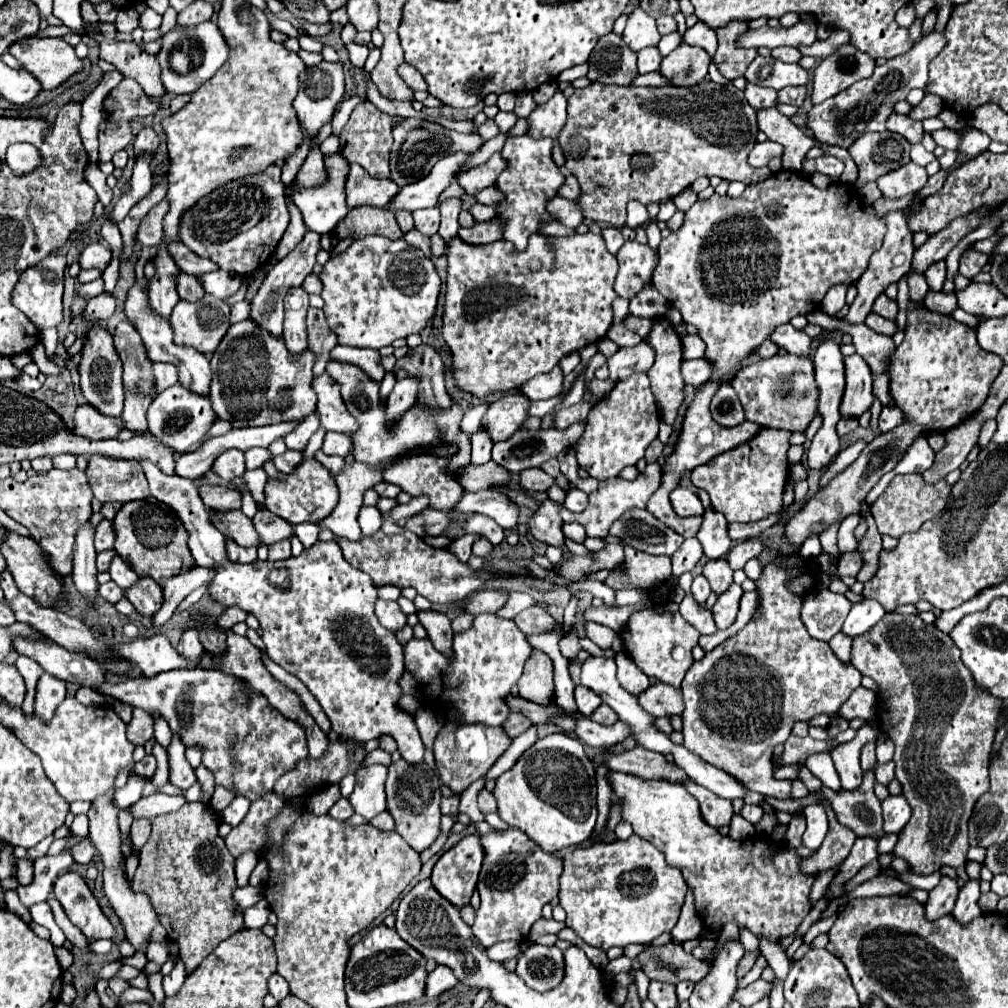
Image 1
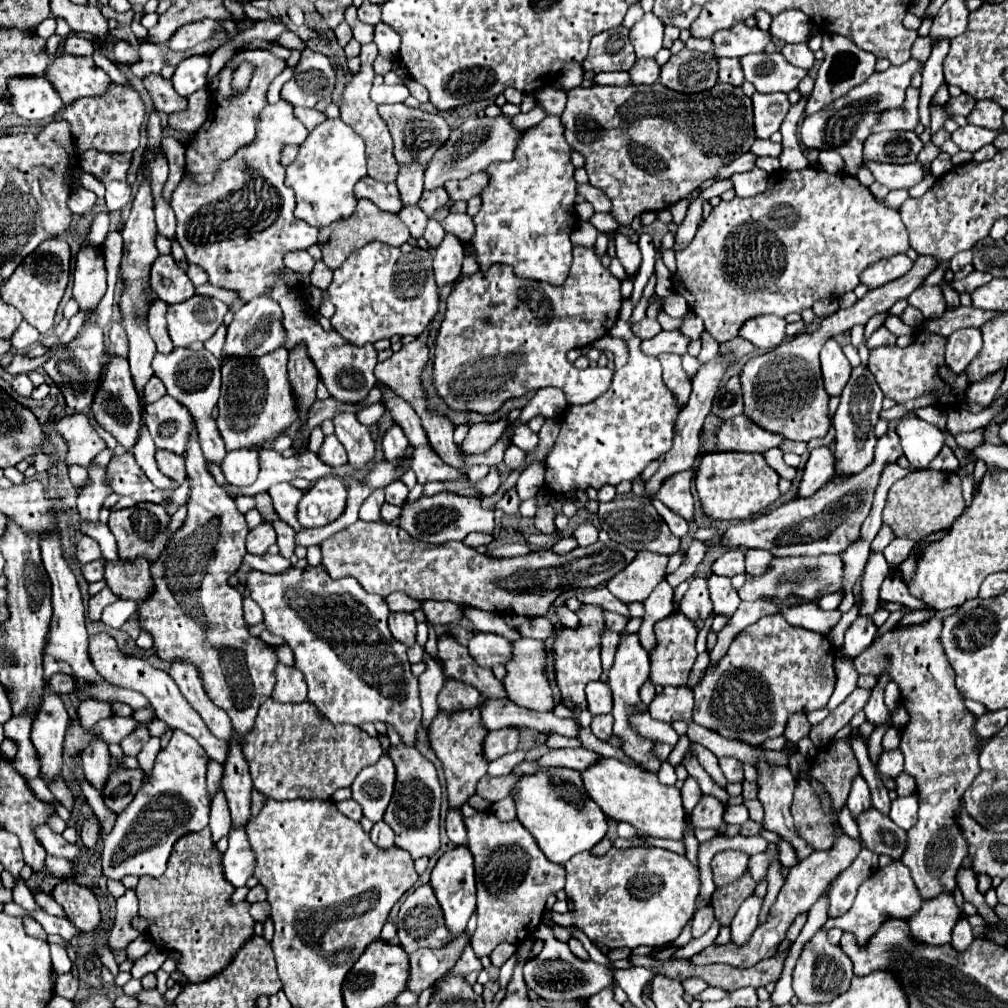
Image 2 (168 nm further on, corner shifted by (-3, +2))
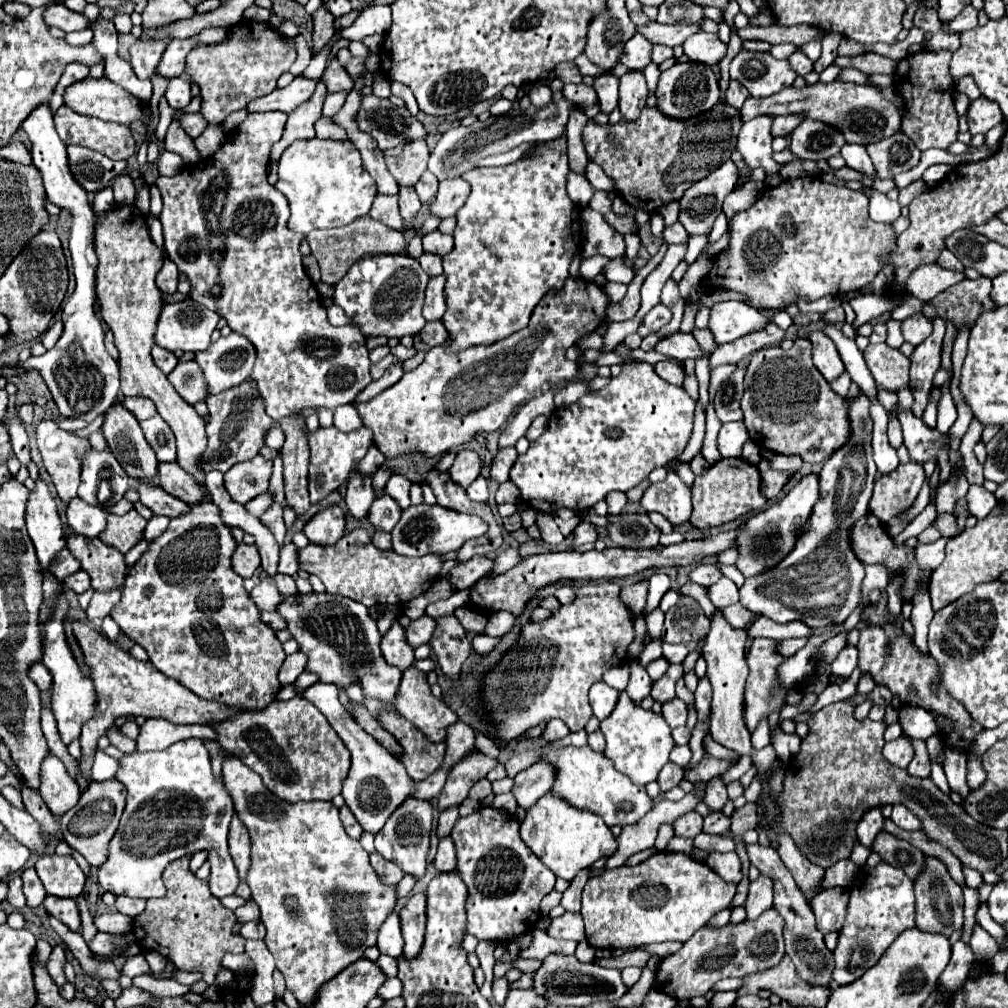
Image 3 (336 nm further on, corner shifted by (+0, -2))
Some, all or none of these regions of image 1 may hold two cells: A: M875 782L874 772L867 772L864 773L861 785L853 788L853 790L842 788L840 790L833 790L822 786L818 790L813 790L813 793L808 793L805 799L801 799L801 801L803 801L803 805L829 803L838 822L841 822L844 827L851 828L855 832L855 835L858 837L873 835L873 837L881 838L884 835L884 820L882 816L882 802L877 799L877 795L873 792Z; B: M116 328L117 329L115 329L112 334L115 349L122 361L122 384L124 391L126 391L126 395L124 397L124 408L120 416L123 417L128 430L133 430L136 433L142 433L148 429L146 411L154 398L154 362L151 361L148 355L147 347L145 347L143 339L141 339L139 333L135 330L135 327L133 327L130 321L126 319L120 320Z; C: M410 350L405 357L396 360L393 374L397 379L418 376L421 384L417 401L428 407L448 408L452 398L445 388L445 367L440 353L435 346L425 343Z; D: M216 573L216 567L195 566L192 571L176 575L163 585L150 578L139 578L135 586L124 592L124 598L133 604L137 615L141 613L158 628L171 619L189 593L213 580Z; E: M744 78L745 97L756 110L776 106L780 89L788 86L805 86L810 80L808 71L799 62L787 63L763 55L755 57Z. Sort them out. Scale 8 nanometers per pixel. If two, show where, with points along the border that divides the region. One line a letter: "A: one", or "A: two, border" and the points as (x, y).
A: one
B: two, border (126, 393), (133, 391), (140, 394), (153, 395)
C: one
D: two, border (163, 585), (161, 587), (162, 604), (150, 620)
E: two, border (746, 81), (749, 80), (763, 86), (772, 87), (777, 92)

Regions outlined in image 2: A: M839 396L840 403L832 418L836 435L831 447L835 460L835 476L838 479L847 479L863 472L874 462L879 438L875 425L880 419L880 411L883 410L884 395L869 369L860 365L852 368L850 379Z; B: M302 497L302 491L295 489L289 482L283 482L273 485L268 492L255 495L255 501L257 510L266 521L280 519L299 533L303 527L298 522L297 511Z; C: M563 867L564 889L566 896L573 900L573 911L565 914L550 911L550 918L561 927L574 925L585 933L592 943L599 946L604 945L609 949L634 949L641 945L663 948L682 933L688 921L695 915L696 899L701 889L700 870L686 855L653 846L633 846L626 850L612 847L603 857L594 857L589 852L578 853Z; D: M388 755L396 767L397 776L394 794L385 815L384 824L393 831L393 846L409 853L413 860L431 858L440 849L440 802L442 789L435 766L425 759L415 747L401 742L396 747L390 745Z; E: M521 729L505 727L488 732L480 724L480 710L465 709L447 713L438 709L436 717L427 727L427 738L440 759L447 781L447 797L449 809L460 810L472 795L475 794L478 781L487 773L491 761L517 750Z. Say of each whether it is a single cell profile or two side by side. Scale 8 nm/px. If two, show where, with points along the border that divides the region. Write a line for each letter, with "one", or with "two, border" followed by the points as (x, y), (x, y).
A: one
B: two, border (268, 492), (275, 513), (280, 518)
C: one
D: one
E: two, border (488, 732), (483, 738), (481, 747), (481, 755), (488, 763)

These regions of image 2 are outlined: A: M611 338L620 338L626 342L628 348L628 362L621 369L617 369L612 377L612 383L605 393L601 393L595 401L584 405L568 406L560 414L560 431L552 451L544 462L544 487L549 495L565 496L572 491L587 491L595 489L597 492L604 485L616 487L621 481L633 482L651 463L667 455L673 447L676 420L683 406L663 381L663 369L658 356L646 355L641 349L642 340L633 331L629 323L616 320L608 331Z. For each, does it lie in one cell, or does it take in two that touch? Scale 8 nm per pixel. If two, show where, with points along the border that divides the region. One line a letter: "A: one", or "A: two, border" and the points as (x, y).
A: one

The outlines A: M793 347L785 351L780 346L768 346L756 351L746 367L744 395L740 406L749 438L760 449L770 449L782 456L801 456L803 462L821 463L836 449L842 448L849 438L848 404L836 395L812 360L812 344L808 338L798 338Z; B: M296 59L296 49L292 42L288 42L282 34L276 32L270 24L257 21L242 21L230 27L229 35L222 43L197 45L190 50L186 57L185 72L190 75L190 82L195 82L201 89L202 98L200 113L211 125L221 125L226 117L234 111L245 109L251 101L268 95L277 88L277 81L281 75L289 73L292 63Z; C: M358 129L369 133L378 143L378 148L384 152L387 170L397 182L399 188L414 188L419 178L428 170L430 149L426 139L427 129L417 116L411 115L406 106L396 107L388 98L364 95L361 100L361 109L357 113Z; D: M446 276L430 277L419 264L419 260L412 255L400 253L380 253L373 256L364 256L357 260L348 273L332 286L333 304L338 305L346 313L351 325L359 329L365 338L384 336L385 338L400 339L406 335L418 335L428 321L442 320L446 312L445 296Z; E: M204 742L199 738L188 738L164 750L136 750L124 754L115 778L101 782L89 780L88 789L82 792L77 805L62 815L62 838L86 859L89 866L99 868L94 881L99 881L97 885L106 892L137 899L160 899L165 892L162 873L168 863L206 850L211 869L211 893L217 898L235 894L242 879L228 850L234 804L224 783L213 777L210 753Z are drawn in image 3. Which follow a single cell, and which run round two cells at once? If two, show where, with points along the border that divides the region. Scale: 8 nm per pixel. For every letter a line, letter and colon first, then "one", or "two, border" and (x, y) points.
A: one
B: one
C: two, border (425, 141), (407, 141), (402, 145), (388, 148), (384, 152)
D: two, border (430, 277), (425, 287), (421, 309), (422, 316), (427, 321)
E: two, border (114, 778), (125, 788), (125, 806), (117, 828), (109, 839), (106, 859), (99, 868)

